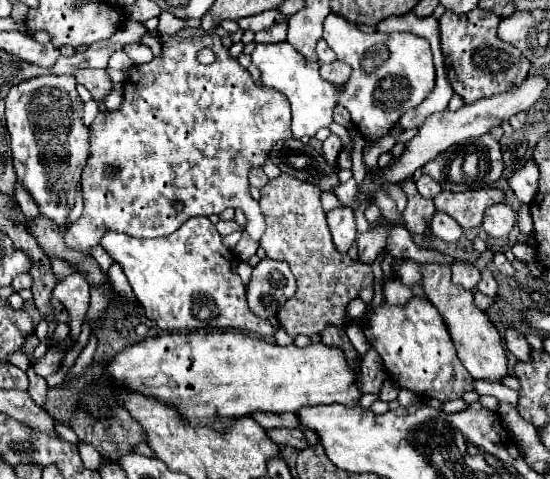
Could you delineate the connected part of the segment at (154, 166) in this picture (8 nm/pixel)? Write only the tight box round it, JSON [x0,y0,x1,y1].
[64,36,292,256]

